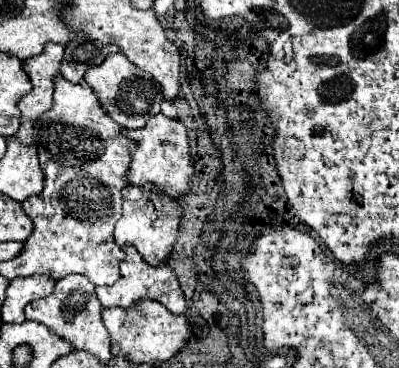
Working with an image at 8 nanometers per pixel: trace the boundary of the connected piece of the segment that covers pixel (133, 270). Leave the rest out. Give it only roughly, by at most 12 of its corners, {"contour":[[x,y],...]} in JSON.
{"contour":[[124,249],[120,279],[96,287],[102,307],[154,299],[182,315],[186,301],[168,265]]}

